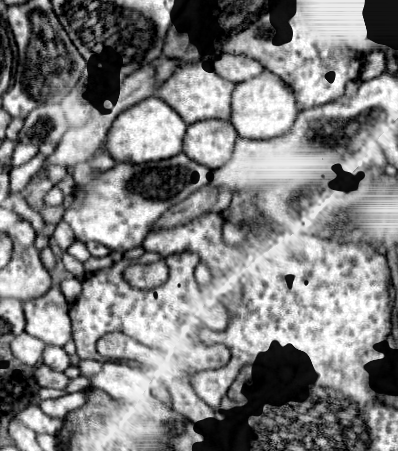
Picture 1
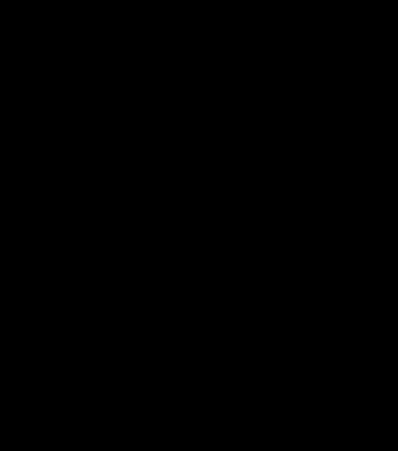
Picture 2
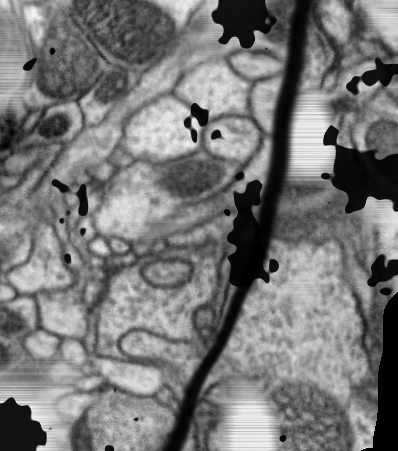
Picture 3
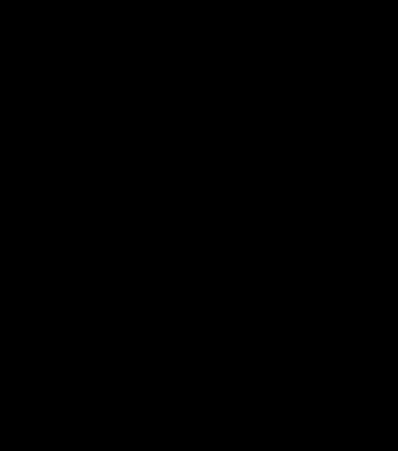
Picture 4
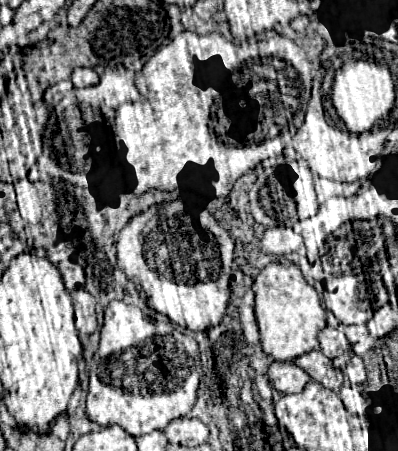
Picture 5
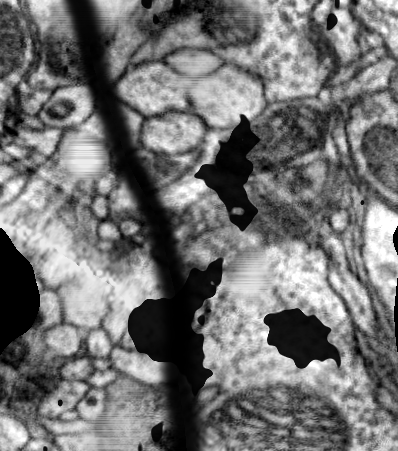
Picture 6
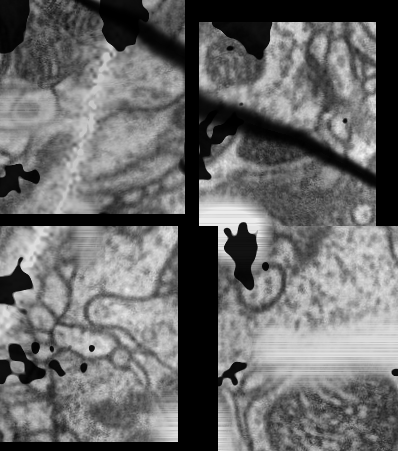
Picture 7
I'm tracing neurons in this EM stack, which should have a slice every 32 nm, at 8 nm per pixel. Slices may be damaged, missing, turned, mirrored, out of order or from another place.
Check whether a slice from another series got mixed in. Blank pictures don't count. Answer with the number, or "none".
5

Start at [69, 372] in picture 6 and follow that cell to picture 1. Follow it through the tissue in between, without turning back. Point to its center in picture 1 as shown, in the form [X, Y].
[49, 379]

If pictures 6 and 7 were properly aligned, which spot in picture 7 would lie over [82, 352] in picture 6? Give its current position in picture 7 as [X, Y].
[27, 326]

